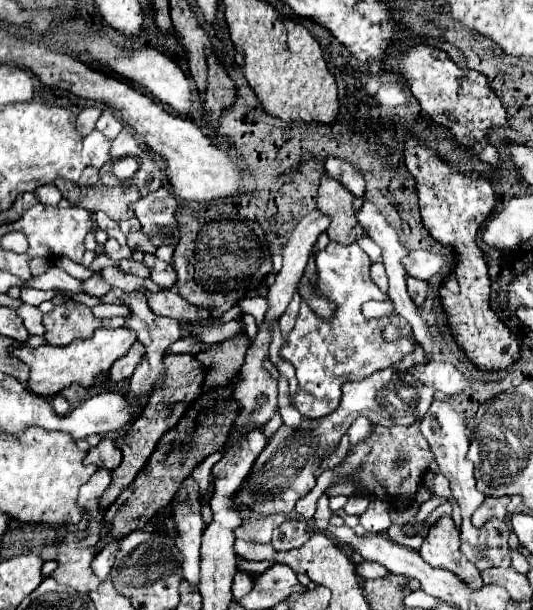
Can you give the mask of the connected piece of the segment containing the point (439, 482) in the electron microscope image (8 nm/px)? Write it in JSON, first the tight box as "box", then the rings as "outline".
{"box":[435,475,457,509],"outline":[[[435,475],[435,495],[445,495],[445,497],[452,503],[452,509],[453,503],[457,503],[452,497],[450,483],[443,477],[443,475]]]}

